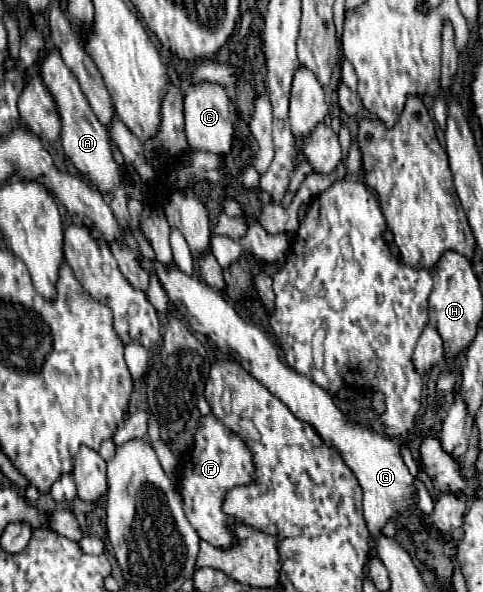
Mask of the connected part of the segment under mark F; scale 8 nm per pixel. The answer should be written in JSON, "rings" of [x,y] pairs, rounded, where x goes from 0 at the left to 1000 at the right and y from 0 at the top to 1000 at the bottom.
{"rings":[[[439,698],[414,704],[410,728],[402,735],[402,758],[389,775],[389,782],[373,785],[373,813],[369,826],[381,850],[381,867],[393,880],[393,887],[410,897],[414,910],[431,914],[435,921],[451,927],[476,927],[493,917],[493,907],[484,904],[484,887],[493,883],[489,873],[460,863],[460,850],[484,823],[518,819],[530,813],[530,789],[526,789],[526,769],[513,758],[513,752],[501,745],[493,731],[480,731],[455,708],[447,708]]]}

